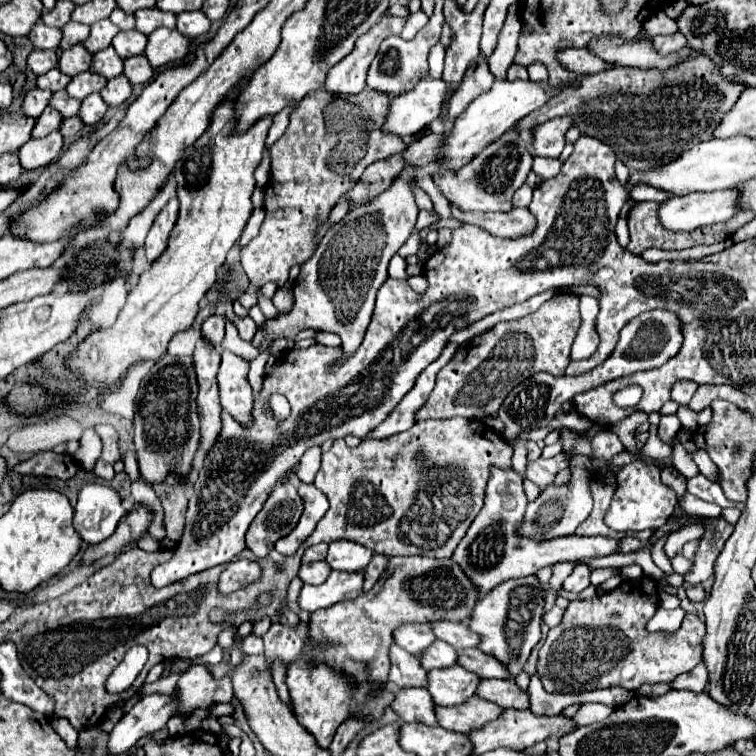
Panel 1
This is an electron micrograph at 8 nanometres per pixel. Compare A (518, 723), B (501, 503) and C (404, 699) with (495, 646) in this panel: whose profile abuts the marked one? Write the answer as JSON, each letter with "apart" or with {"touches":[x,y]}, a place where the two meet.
{"A":"apart","B":{"touches":[506,581]},"C":"apart"}

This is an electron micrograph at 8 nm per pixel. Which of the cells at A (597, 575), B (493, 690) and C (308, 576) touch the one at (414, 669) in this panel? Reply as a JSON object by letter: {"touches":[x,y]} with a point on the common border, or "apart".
{"A":"apart","B":"apart","C":"apart"}

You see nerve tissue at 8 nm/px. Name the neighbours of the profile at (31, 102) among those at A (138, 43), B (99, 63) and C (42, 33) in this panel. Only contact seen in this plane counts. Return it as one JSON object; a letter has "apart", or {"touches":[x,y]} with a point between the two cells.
{"A":"apart","B":"apart","C":"apart"}

